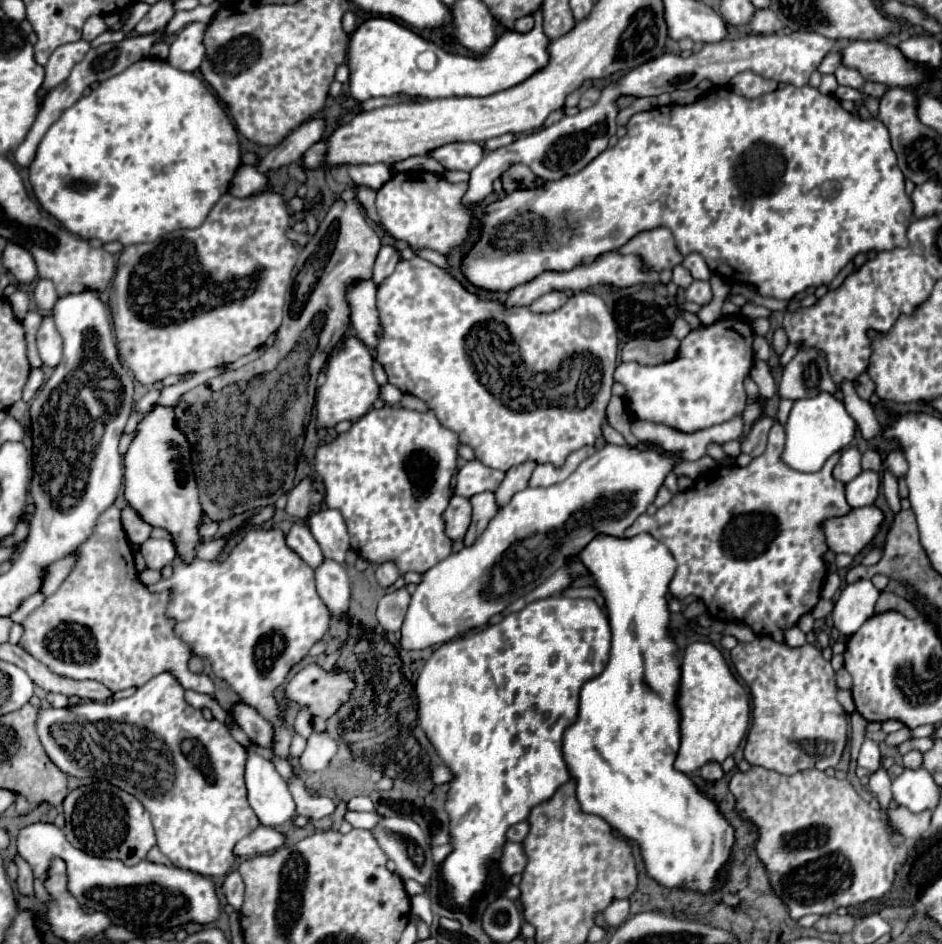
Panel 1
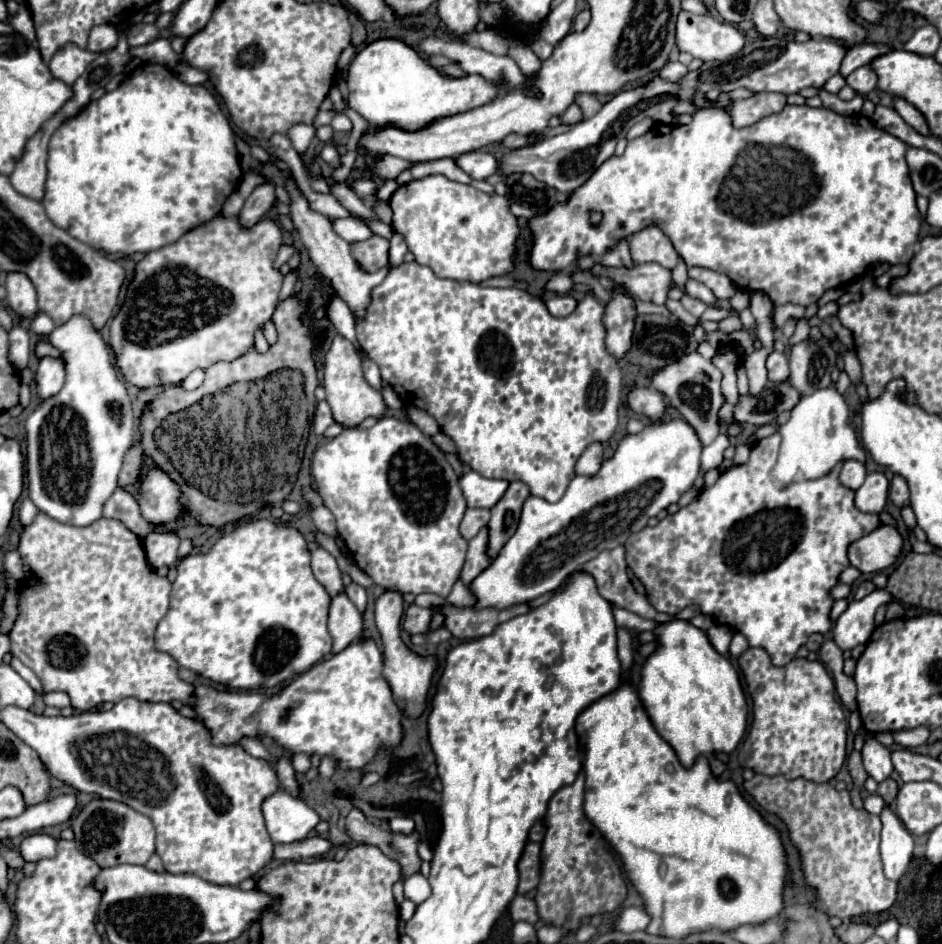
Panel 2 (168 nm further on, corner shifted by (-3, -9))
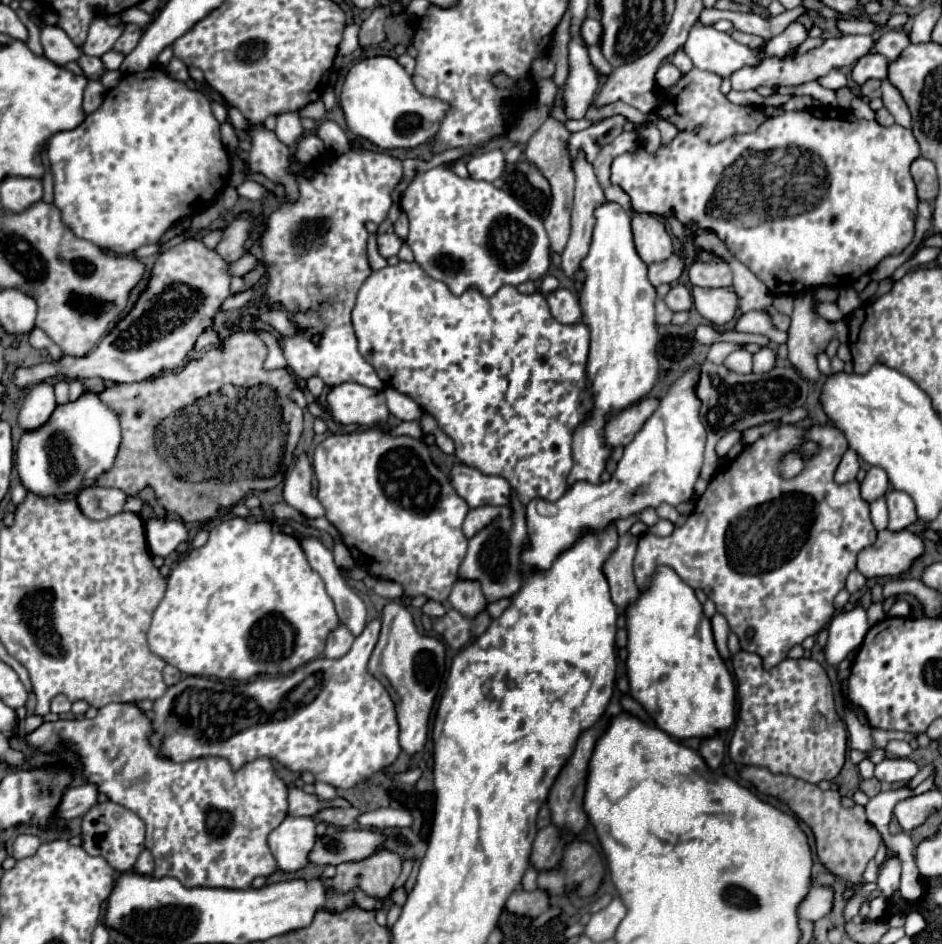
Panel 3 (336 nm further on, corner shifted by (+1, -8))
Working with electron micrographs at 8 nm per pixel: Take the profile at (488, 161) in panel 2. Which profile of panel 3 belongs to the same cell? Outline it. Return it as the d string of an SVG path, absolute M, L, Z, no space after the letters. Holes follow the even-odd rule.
M490 149L484 153L474 155L472 159L468 159L466 163L470 177L472 179L484 179L488 183L492 183L494 179L498 179L504 169L506 169L506 161L504 161L504 153L500 149Z

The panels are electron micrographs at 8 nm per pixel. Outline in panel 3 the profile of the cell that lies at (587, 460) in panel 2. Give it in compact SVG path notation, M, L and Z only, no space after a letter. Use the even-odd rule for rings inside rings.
M646 397L638 403L622 409L620 413L616 413L606 423L606 443L610 447L628 445L634 439L634 435L642 429L644 421L656 411L658 403L660 401L656 397Z

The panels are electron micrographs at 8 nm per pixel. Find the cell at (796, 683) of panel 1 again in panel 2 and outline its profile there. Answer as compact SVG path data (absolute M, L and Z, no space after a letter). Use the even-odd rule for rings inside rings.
M748 648L740 658L738 658L740 670L744 674L748 692L752 696L752 726L748 732L748 738L744 740L738 760L744 768L754 770L756 774L766 774L766 776L776 776L782 774L788 780L794 778L806 778L812 782L828 782L832 780L846 758L846 732L848 732L848 722L842 712L840 702L836 700L834 692L834 680L824 668L822 662L810 662L806 658L796 658L790 664L778 668L772 664L768 652L764 648Z

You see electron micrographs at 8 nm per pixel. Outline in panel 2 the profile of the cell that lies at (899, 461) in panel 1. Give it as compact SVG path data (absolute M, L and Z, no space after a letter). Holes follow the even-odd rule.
M894 476L892 482L890 482L890 500L900 508L904 504L908 504L908 498L910 498L910 492L908 492L908 482L906 478L902 476Z

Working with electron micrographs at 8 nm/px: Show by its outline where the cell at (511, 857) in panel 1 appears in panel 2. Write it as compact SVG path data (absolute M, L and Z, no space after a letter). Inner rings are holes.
M526 844L518 862L518 894L526 894L538 886L540 880L540 844Z

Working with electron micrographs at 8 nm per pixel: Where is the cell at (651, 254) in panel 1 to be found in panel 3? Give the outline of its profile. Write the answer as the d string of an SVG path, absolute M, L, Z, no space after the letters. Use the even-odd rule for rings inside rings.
M636 213L632 217L632 233L636 251L644 263L656 263L668 259L674 251L674 237L664 221L650 213Z

